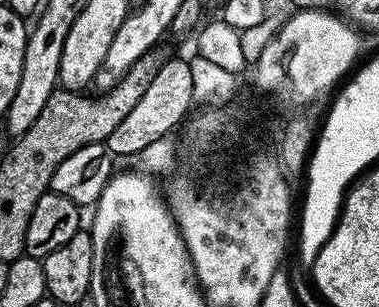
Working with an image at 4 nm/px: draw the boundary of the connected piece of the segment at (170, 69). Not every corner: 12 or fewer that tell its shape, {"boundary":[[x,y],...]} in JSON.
{"boundary":[[168,58],[106,141],[123,158],[194,106],[187,59]]}

